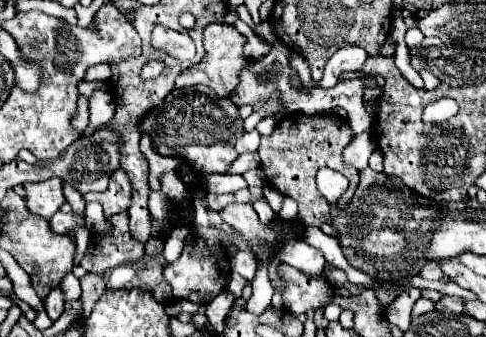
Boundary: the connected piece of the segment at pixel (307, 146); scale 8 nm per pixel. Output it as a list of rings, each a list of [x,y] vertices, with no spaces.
[[[294,114],[294,118],[282,118],[270,136],[262,136],[258,154],[262,158],[266,180],[272,186],[276,186],[284,196],[294,198],[298,202],[298,212],[300,212],[298,218],[302,220],[304,226],[332,224],[330,202],[316,188],[316,172],[324,166],[342,172],[350,180],[348,190],[338,198],[338,210],[344,210],[350,204],[352,194],[358,186],[358,170],[348,168],[344,164],[342,152],[352,140],[352,136],[354,132],[350,130],[348,122],[332,114],[318,114],[318,116]]]

